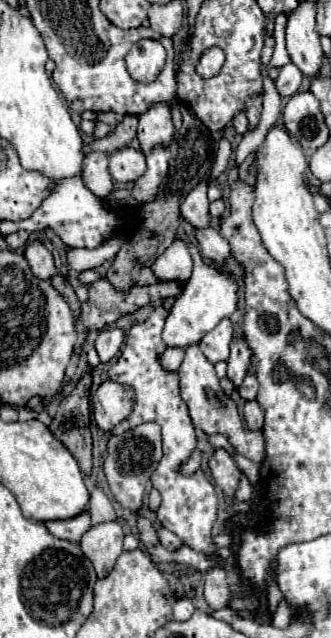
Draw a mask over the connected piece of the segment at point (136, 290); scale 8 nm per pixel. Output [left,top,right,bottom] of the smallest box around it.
[81,278,183,330]

